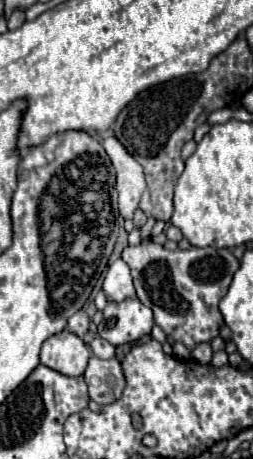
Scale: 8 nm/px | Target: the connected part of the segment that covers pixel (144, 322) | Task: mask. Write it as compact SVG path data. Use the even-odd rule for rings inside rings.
M129 297L121 303L109 301L103 311L103 321L97 333L111 345L123 345L139 341L149 335L153 327L153 313L137 297Z

